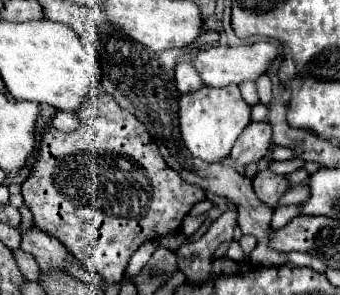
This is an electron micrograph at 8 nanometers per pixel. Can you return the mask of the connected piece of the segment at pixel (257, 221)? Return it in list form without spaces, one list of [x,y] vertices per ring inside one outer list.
[[[107,30],[107,46],[101,40],[99,46],[101,52],[101,66],[103,66],[103,80],[101,90],[111,94],[121,108],[135,114],[145,126],[149,126],[149,134],[155,138],[165,162],[169,168],[177,170],[181,178],[189,184],[195,184],[207,192],[215,192],[219,196],[225,196],[239,206],[239,228],[243,234],[253,234],[259,240],[259,246],[251,252],[251,262],[255,266],[273,266],[283,264],[287,260],[287,254],[269,250],[269,230],[271,230],[271,214],[273,210],[257,200],[251,188],[251,180],[243,174],[239,174],[235,168],[231,168],[225,162],[207,164],[189,154],[185,150],[185,144],[181,142],[181,132],[177,126],[177,98],[181,96],[175,82],[173,82],[173,66],[177,64],[177,58],[185,50],[165,50],[165,52],[153,52],[139,42],[133,42],[129,36],[123,34],[123,30]]]

